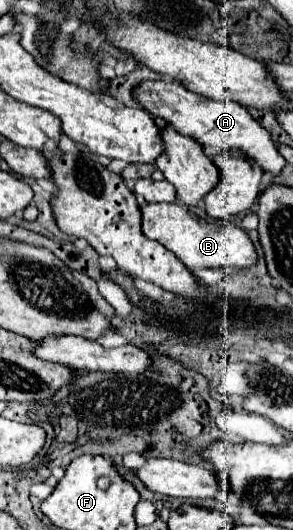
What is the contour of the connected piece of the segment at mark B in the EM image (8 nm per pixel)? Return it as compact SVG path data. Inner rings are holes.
M142 204L142 232L174 252L190 270L200 268L250 268L258 262L256 248L246 230L230 222L208 222L180 204Z

